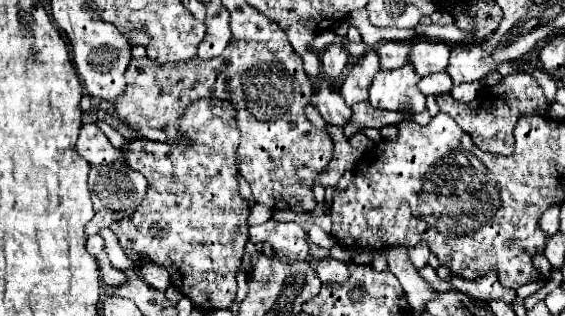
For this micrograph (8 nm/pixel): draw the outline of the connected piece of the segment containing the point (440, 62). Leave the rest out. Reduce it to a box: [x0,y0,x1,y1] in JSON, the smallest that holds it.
[408,41,450,77]

